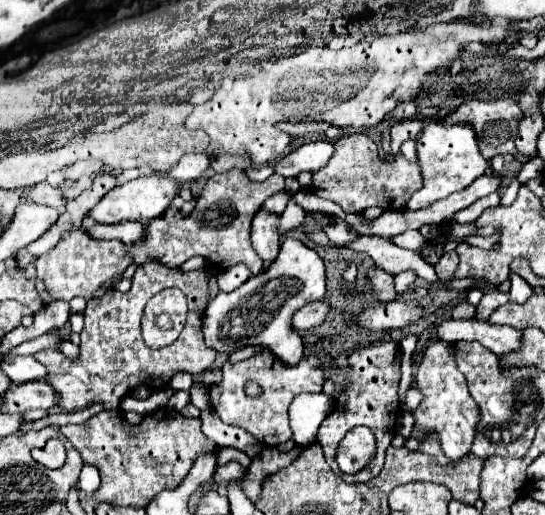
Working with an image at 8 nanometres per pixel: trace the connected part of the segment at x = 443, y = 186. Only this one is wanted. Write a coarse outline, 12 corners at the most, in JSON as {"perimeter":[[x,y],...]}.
{"perimeter":[[434,120],[416,150],[410,210],[464,190],[488,168],[470,124]]}

